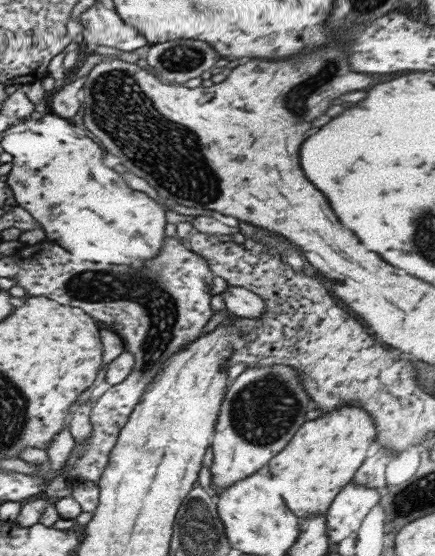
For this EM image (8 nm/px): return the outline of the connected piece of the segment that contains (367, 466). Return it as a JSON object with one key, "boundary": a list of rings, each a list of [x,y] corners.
{"boundary":[[[381,446],[373,455],[366,457],[357,471],[353,474],[351,482],[363,484],[369,488],[383,487],[385,485],[385,465],[395,459],[397,455]]]}

